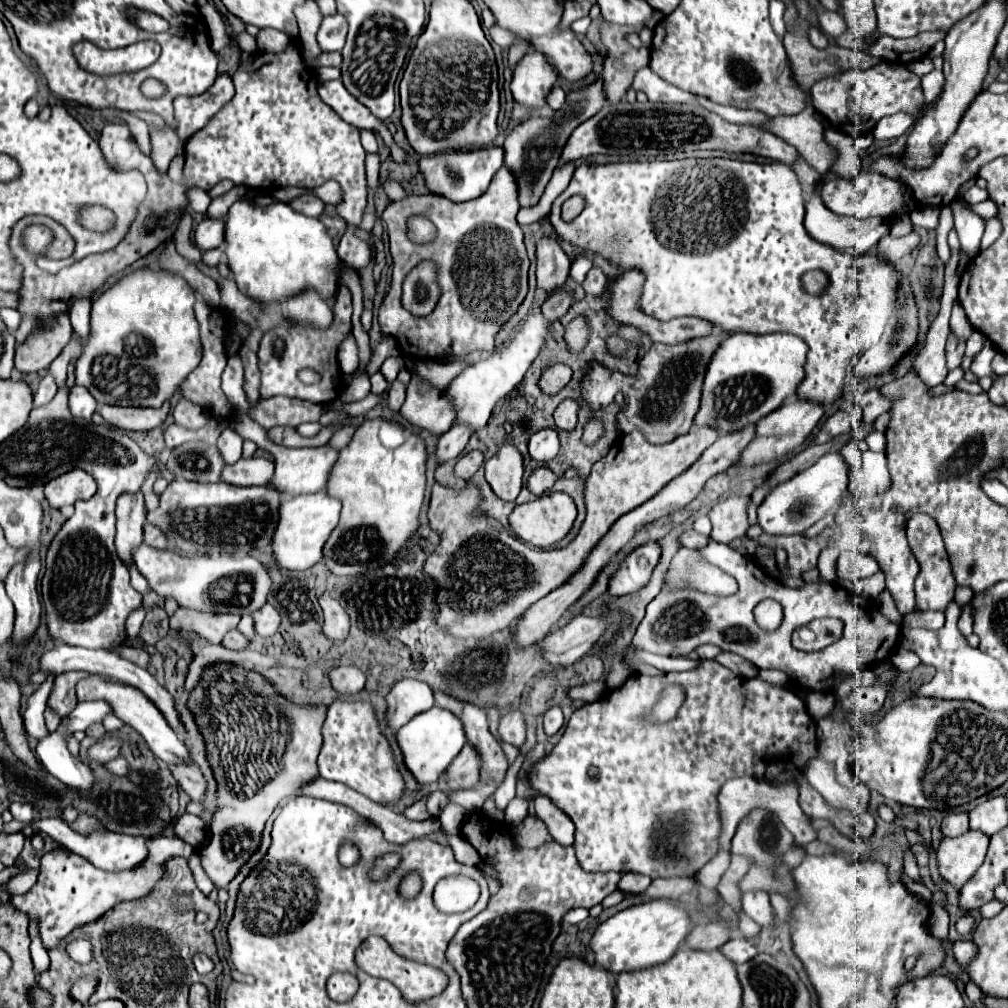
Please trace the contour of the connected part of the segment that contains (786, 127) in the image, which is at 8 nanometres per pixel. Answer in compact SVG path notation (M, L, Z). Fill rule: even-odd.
M811 105L802 114L794 116L790 124L762 124L770 132L782 136L788 144L794 144L798 152L804 156L808 166L812 166L818 174L826 174L838 158L838 152L826 142L824 128L814 120L815 108Z

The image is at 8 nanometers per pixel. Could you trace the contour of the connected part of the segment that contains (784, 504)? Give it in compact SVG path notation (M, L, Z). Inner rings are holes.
M832 452L824 454L814 466L798 472L794 478L790 478L784 484L778 484L770 496L758 506L758 524L766 534L776 536L788 536L788 534L800 534L802 530L816 524L842 496L842 492L848 486L848 462L842 454Z

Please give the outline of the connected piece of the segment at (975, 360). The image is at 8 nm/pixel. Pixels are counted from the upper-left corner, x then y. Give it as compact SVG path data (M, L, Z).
M982 338L982 350L978 354L972 356L972 366L970 366L970 372L976 374L976 376L992 376L990 372L990 362L992 362L992 356L996 354L996 348L990 340Z

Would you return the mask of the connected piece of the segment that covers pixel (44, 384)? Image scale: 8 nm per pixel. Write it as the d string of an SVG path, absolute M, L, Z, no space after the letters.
M48 372L48 374L40 380L40 384L38 384L38 390L36 390L36 394L34 394L34 406L44 406L44 404L48 404L48 402L54 398L56 392L58 392L58 386L56 386L56 382L54 382L54 376Z

